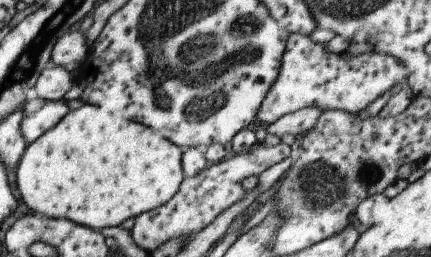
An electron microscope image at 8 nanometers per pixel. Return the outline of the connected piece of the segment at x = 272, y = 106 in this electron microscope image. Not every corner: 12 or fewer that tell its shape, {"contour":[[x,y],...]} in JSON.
{"contour":[[289,33],[256,117],[305,107],[355,115],[407,69],[377,51],[324,51]]}

